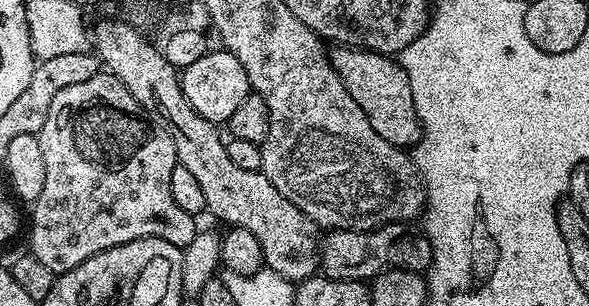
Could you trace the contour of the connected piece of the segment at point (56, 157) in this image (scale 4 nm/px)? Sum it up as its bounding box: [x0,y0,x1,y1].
[31,71,198,275]

